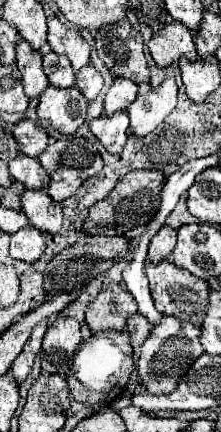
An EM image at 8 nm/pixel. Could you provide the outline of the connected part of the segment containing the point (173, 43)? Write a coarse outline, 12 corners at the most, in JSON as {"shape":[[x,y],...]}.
{"shape":[[176,21],[154,31],[148,49],[158,67],[182,55],[198,59],[192,31]]}

